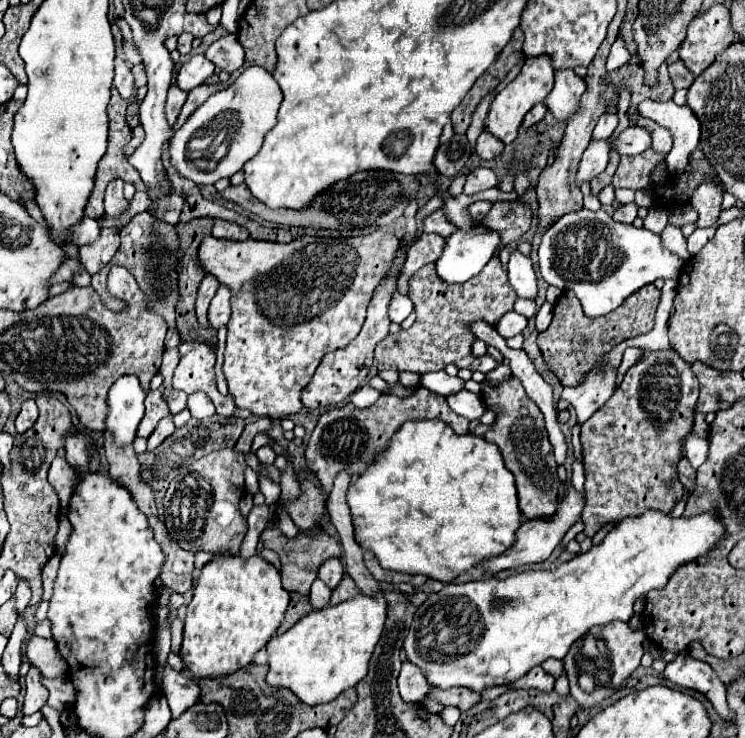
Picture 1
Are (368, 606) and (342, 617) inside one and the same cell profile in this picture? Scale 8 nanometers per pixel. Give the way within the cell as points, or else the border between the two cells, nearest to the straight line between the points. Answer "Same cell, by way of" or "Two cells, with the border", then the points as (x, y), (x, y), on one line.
Same cell, by way of (356, 608)

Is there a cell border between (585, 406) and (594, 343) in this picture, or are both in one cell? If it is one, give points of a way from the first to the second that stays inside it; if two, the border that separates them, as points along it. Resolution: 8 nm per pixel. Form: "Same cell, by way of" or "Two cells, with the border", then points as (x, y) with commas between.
Two cells, with the border (565, 387), (579, 386), (580, 382), (586, 379), (586, 374), (589, 374), (590, 370), (595, 370), (601, 364), (602, 358), (622, 342)

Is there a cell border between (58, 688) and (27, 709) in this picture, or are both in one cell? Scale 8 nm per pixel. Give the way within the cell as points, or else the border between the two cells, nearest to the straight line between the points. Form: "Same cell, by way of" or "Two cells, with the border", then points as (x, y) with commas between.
Two cells, with the border (42, 674), (40, 676), (41, 683), (48, 689), (49, 692), (48, 704)

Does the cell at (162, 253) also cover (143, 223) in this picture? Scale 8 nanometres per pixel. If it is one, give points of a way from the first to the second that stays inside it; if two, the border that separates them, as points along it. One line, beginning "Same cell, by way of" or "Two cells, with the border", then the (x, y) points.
Same cell, by way of (150, 238)

